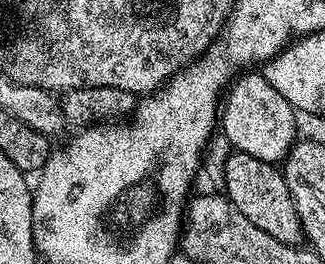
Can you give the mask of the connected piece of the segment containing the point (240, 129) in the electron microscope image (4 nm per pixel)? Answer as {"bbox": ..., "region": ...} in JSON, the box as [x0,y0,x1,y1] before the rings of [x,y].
{"bbox":[220,73,298,164],"region":[[[242,73],[229,84],[220,103],[220,131],[226,134],[234,151],[243,151],[260,161],[281,164],[296,142],[298,131],[294,106],[260,73]]]}

